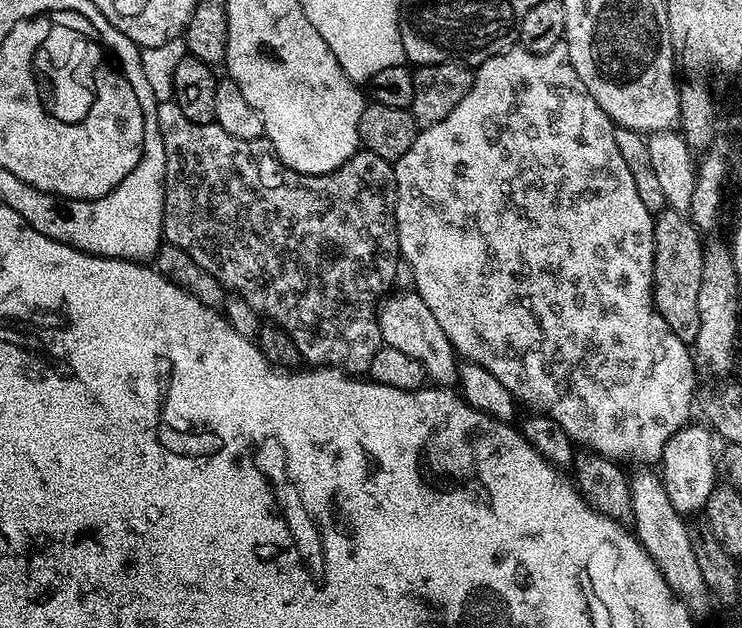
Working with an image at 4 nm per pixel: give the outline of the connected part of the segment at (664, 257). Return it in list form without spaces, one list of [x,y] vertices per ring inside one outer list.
[[[665,210],[655,217],[654,258],[652,259],[652,302],[657,314],[664,319],[664,325],[682,343],[695,345],[698,338],[698,290],[702,286],[705,245],[700,245],[696,226],[681,213]]]

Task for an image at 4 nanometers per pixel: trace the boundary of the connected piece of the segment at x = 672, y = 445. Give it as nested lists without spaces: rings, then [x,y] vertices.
[[[689,423],[676,431],[664,444],[660,459],[660,477],[667,497],[674,510],[683,516],[703,511],[718,478],[716,454],[714,450],[712,452],[713,435],[707,427],[697,424]]]

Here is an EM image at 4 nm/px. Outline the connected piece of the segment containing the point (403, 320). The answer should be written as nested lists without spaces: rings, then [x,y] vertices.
[[[413,291],[391,293],[381,301],[376,313],[380,338],[387,347],[400,350],[415,361],[421,361],[427,379],[435,385],[449,387],[457,381],[459,365],[455,348],[439,325],[438,318],[431,313],[420,295]]]

